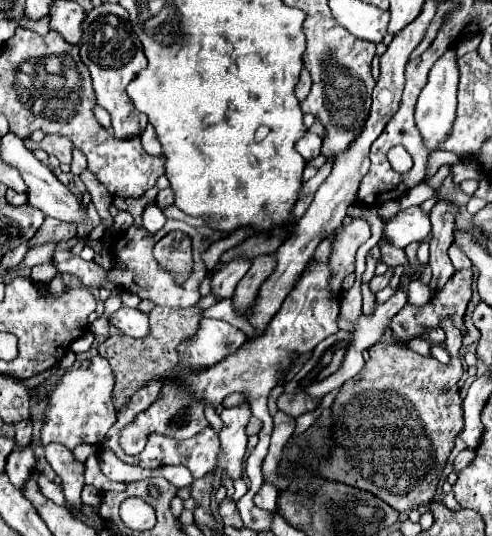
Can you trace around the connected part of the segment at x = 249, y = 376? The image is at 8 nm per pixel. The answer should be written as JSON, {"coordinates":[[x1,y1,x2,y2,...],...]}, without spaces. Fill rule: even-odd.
{"coordinates":[[333,233,331,237,327,237,319,243,317,251,313,253,313,263,299,277,293,291,287,295,281,309,271,319,269,327,265,329,265,333,259,339,243,343,243,347,237,353,229,355,225,361,219,361,211,369,205,369,197,375,181,375,177,379,171,379,163,387,159,401,155,401,145,413,139,413,133,419,133,423,121,431,119,443,125,453,129,453,129,455,139,453,141,445,147,443,149,433,161,433,161,435,167,435,173,439,189,439,189,437,197,435,197,431,201,431,209,425,207,419,203,417,205,401,211,401,215,407,227,395,241,393,241,395,247,395,247,399,251,399,253,415,261,421,259,443,249,455,249,467,245,467,245,473,251,481,249,495,253,497,257,493,257,489,263,485,261,463,263,463,263,457,267,455,269,437,271,437,271,429,273,429,273,419,267,409,267,395,275,387,275,383,279,379,279,371,291,369,291,365,293,365,291,353,293,351,295,353,309,353,319,341,323,341,325,337,339,331,339,327,337,327,339,297,329,287,329,277,331,277,329,255,331,255,331,247,333,247,335,237,337,237,337,233]]}

